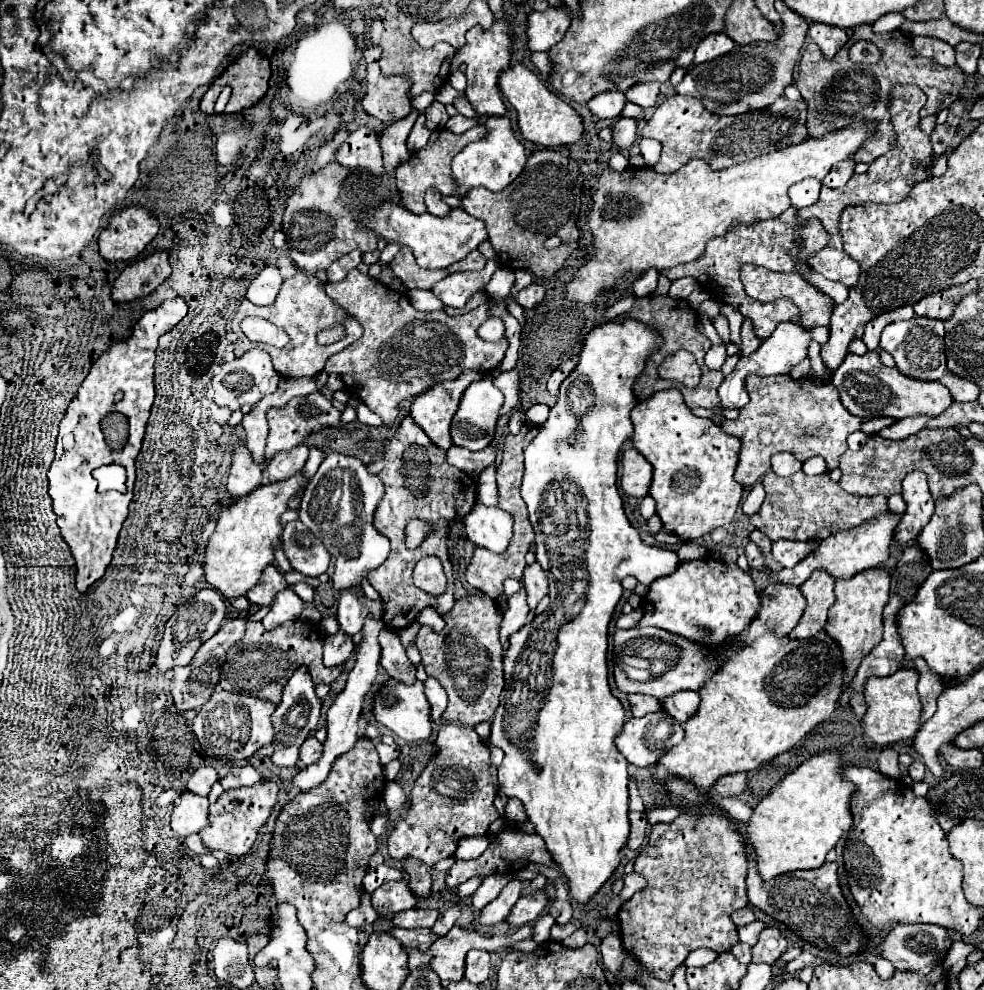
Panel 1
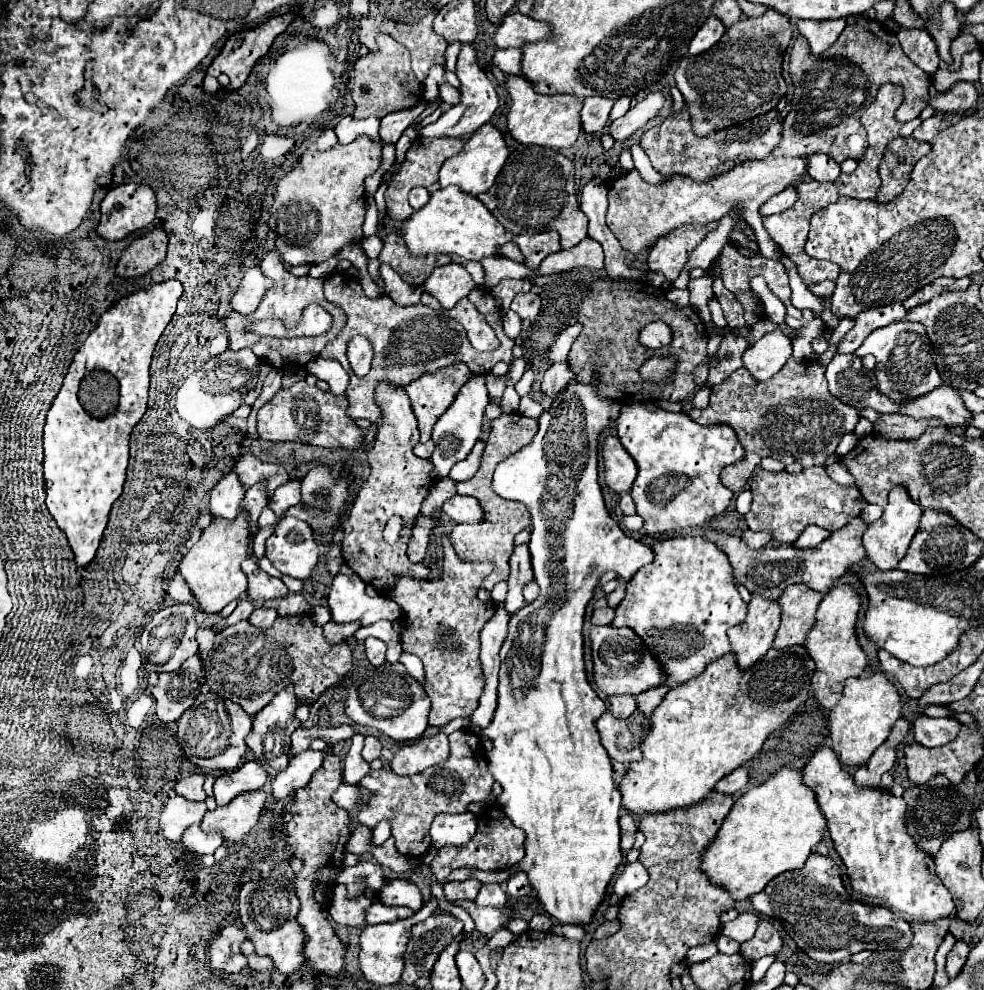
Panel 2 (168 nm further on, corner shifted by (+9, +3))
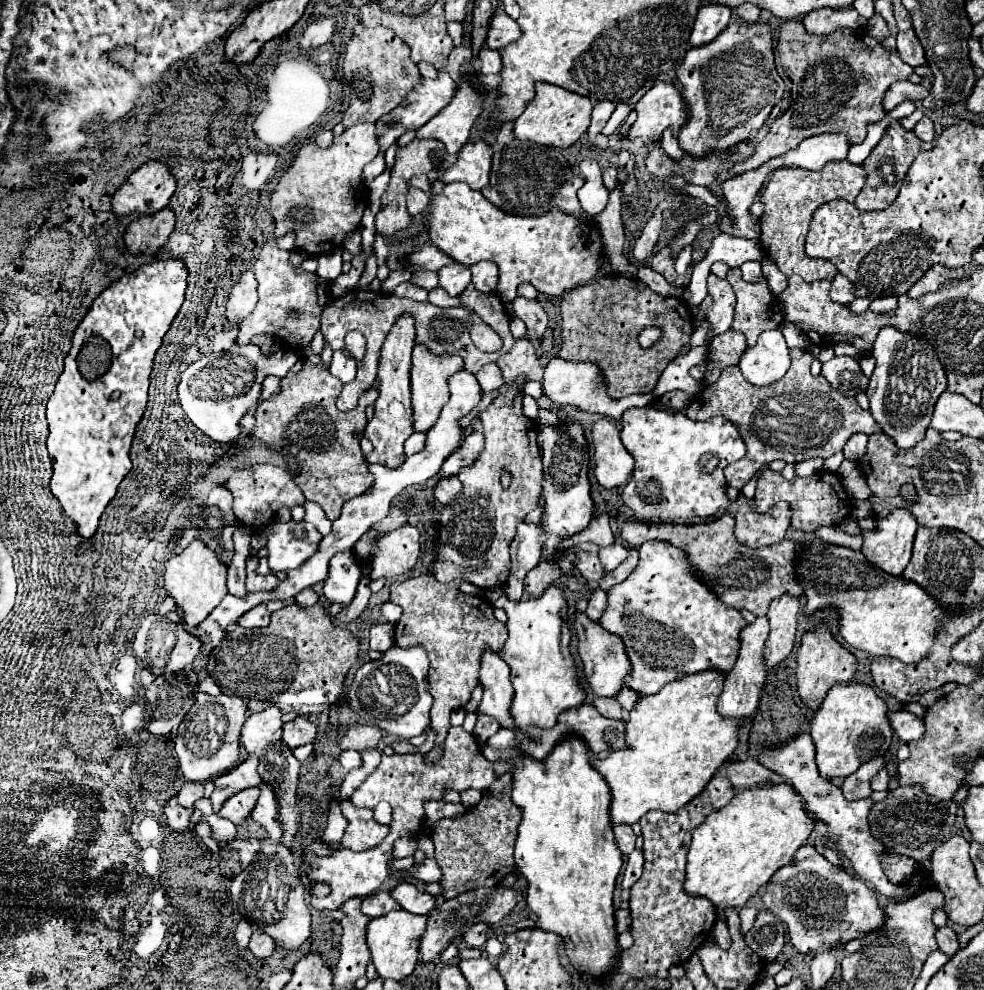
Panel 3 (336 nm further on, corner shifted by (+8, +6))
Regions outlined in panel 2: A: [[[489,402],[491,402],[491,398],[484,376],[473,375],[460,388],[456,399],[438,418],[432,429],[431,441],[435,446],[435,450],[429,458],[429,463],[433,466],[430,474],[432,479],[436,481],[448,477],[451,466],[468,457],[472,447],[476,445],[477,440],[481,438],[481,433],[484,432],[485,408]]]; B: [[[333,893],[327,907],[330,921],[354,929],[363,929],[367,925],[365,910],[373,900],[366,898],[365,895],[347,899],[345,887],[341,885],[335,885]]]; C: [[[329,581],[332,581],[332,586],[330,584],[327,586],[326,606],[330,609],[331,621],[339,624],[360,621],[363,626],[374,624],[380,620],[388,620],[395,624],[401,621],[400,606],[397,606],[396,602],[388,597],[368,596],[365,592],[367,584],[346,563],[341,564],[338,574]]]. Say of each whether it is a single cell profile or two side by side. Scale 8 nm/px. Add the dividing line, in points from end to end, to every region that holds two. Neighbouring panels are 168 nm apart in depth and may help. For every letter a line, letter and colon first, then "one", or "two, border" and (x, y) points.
A: one
B: one
C: one

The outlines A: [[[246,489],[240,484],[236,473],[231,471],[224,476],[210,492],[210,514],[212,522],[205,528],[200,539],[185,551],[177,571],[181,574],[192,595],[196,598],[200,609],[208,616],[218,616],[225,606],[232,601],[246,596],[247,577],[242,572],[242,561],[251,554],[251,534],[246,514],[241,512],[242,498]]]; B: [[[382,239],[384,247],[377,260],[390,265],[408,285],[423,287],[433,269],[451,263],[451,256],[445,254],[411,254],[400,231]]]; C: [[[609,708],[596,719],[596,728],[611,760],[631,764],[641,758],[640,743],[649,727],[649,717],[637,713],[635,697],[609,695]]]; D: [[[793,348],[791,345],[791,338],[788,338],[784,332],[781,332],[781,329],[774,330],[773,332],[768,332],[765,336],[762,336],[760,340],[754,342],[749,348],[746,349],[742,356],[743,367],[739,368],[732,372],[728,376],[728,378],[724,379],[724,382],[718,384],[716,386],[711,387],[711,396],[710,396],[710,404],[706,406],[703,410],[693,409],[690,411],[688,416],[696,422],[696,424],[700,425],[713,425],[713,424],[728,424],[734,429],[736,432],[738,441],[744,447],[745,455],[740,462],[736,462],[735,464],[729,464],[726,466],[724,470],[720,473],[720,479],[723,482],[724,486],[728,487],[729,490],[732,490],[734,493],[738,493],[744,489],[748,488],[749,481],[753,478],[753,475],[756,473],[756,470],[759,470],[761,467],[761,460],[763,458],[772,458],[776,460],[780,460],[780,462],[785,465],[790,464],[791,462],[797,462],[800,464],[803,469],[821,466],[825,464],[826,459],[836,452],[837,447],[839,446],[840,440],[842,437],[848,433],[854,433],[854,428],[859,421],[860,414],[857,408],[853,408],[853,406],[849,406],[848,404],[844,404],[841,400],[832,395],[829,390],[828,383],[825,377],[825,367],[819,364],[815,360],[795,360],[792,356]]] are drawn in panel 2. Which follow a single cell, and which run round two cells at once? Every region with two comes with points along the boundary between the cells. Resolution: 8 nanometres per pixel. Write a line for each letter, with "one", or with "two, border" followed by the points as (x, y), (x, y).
A: two, border (240, 510), (231, 520), (214, 519)
B: one
C: two, border (608, 708), (608, 711), (613, 716), (619, 718), (627, 718), (636, 713)
D: two, border (791, 354), (785, 361), (785, 364), (766, 381), (757, 380), (742, 367)

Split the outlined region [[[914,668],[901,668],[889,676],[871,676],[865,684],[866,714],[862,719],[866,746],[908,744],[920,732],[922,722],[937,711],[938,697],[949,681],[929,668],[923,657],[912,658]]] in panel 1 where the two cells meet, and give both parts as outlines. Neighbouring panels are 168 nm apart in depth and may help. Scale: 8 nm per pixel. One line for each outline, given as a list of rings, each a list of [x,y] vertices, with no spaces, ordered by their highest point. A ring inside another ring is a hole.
[[[915,657],[911,660],[919,674],[918,692],[923,707],[921,722],[924,722],[936,713],[938,697],[941,696],[949,681],[929,668],[923,657]]]
[[[901,668],[889,676],[871,676],[865,684],[866,714],[862,719],[866,746],[908,744],[920,732],[922,703],[918,692],[918,671]]]

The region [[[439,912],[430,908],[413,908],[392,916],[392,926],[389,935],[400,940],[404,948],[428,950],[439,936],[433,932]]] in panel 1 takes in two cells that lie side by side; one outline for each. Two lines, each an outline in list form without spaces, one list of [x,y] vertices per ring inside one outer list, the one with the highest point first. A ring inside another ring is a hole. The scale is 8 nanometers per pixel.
[[[416,907],[397,913],[397,916],[392,916],[392,926],[402,927],[407,930],[432,929],[436,925],[439,916],[439,912],[435,909]]]
[[[391,926],[389,935],[400,940],[404,948],[416,948],[420,950],[428,950],[429,947],[439,936],[432,929],[413,929],[407,930],[402,927]]]

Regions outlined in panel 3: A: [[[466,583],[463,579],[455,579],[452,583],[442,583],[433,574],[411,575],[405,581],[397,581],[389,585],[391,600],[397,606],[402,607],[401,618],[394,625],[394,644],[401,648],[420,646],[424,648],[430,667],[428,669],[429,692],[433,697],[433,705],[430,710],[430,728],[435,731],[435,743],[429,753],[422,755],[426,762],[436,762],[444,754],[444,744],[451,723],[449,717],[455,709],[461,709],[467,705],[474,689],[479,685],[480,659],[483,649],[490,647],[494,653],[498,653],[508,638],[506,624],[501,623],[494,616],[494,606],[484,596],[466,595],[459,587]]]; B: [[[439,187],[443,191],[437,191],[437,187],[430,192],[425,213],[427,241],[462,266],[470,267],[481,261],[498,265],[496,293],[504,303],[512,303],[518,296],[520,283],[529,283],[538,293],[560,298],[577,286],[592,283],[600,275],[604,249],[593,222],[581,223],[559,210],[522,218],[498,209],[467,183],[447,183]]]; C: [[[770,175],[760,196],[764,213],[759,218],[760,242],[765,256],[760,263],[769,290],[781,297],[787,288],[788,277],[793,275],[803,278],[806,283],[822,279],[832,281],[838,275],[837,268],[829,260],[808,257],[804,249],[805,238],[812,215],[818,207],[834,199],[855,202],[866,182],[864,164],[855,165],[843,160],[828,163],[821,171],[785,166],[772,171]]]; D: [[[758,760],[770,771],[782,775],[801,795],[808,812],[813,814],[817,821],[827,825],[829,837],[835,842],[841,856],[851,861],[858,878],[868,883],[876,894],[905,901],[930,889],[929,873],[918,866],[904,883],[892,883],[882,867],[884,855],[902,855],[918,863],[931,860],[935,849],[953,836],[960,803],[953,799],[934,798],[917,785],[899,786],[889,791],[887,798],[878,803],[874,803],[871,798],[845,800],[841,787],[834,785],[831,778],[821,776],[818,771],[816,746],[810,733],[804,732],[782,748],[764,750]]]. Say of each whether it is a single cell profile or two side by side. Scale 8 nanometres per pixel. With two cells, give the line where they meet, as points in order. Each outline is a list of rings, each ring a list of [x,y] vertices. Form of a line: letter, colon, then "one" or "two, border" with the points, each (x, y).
A: one
B: one
C: two, border (765, 257), (771, 259), (787, 277)
D: two, border (874, 803), (868, 815), (869, 827), (889, 852)

